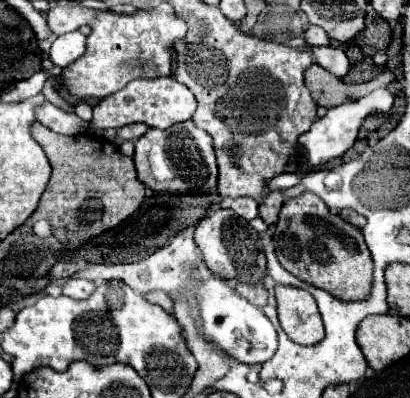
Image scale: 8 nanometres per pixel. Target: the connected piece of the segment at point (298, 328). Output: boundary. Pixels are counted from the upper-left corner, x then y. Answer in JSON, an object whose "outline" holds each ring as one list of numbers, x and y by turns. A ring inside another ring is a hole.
{"outline":[[276,285,276,301,280,325,294,343,316,345,324,339,322,317,308,291]]}

